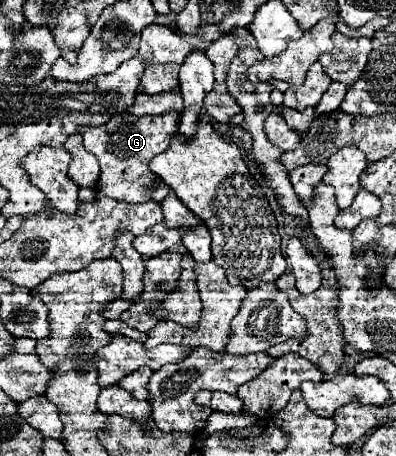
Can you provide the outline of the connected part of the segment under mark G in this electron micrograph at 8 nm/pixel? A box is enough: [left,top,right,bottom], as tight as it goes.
[76,113,178,203]

